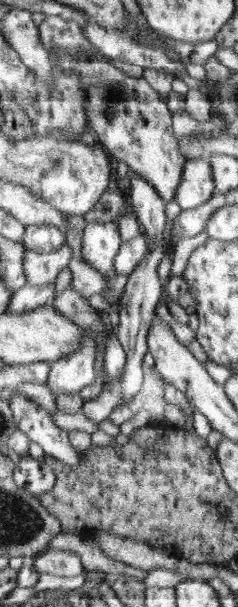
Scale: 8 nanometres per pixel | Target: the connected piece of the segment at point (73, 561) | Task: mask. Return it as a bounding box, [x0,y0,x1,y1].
[32,549,84,577]

